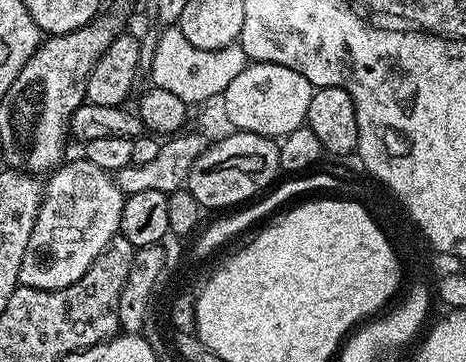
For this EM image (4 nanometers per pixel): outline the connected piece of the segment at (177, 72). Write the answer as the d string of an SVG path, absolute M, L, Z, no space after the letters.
M164 29L160 33L157 52L151 61L150 85L157 88L175 86L176 96L203 94L207 98L207 86L219 86L223 90L229 88L229 84L233 84L235 74L249 65L249 59L245 56L242 46L238 44L226 46L220 50L197 48L197 52L204 52L203 54L191 54L192 49L193 44L189 44L185 40L185 36L179 34L178 29Z

